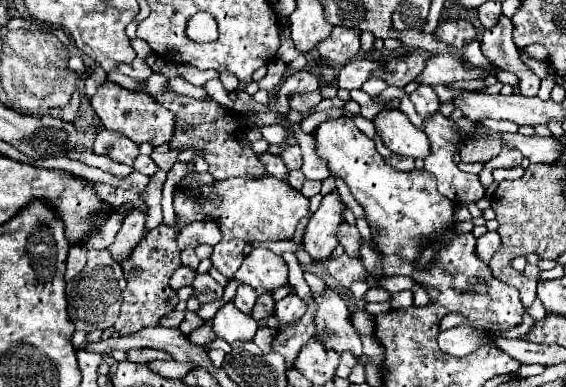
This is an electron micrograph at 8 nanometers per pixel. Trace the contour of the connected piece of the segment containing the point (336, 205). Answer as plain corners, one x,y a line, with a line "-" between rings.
332,192
324,196
320,208
312,214
304,232
302,246
316,262
326,260
332,254
332,250
338,246
336,230
344,220
342,218
344,208
346,206
338,200
338,194

